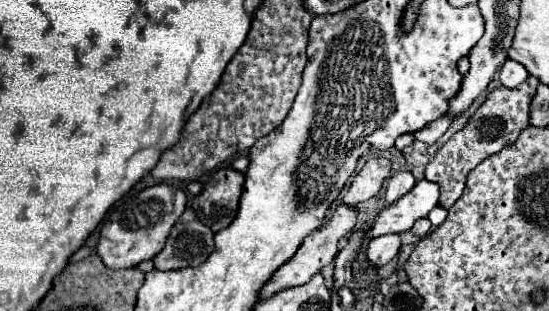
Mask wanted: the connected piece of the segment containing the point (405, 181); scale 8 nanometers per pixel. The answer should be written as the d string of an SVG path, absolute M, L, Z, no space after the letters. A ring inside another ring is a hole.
M404 171L404 173L396 173L394 177L390 177L388 181L388 191L386 191L386 205L392 205L394 201L398 201L402 195L406 195L412 187L416 185L412 173Z

